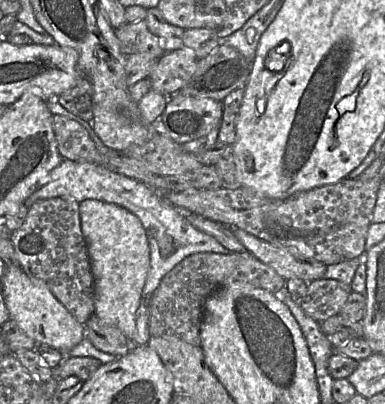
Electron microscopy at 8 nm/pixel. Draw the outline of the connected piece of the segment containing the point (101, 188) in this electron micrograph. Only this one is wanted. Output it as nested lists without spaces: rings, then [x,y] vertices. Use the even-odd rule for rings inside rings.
[[[63,158],[59,165],[50,172],[47,182],[28,197],[23,204],[29,208],[37,200],[54,197],[74,199],[79,203],[86,199],[95,199],[116,204],[135,214],[142,222],[150,246],[150,266],[136,313],[136,330],[130,340],[134,343],[130,345],[130,350],[146,345],[151,337],[148,328],[150,303],[155,290],[169,271],[185,257],[194,253],[230,253],[213,236],[195,228],[187,220],[185,212],[172,205],[163,195],[144,182],[111,171],[99,164]]]

